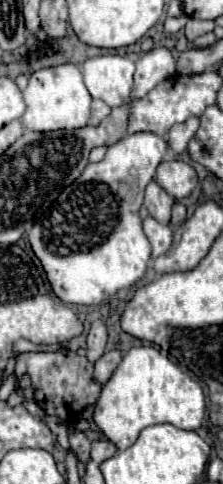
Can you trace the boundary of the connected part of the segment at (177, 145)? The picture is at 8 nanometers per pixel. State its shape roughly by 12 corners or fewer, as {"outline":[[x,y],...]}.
{"outline":[[199,117],[173,125],[169,147],[175,153],[187,149],[187,141],[199,129]]}

